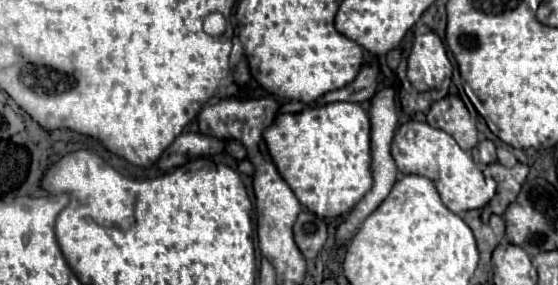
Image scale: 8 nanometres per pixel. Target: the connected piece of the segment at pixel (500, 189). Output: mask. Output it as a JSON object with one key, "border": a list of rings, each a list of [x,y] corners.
{"border":[[[493,162],[487,166],[491,170],[493,180],[497,182],[497,194],[495,198],[489,202],[489,206],[493,208],[495,214],[503,214],[507,210],[507,206],[515,200],[515,196],[521,190],[521,184],[527,178],[527,164],[515,164],[513,168],[507,168],[499,162]]]}

